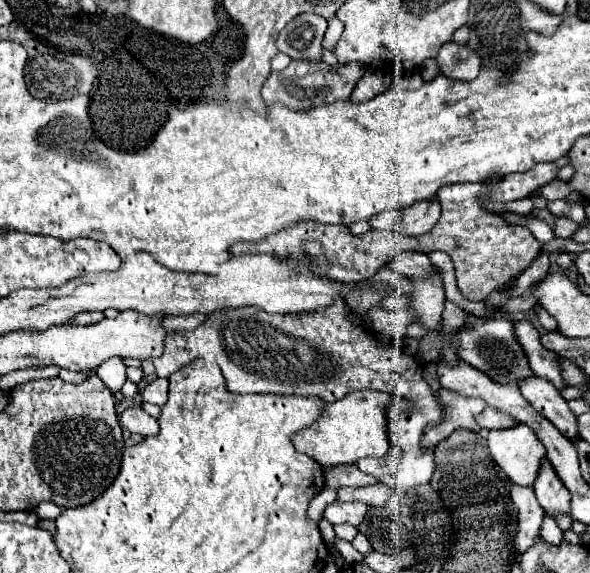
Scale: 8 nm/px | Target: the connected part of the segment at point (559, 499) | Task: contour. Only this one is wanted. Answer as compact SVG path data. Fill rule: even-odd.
M547 458L541 460L541 470L533 490L537 494L539 504L545 508L547 516L551 516L555 510L561 510L565 514L569 512L569 490L561 484Z

